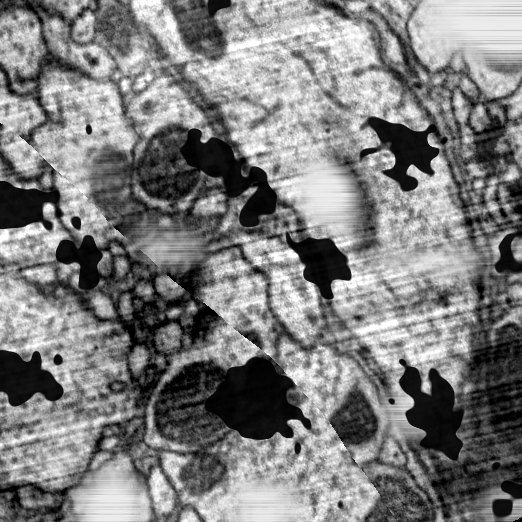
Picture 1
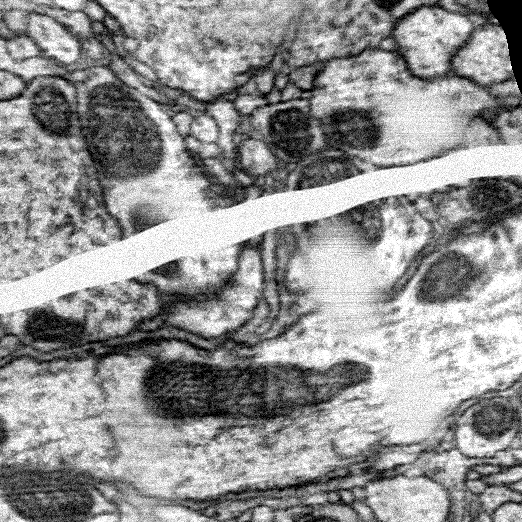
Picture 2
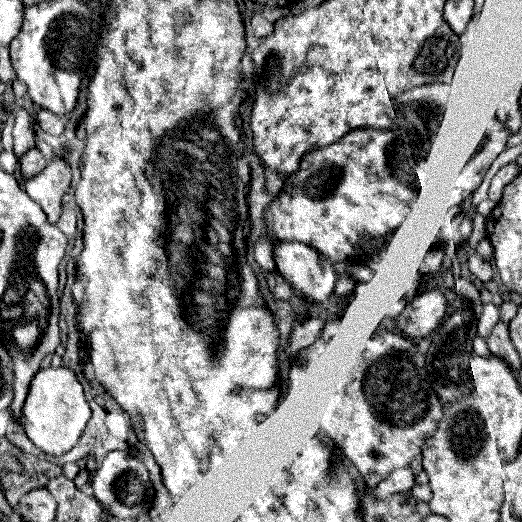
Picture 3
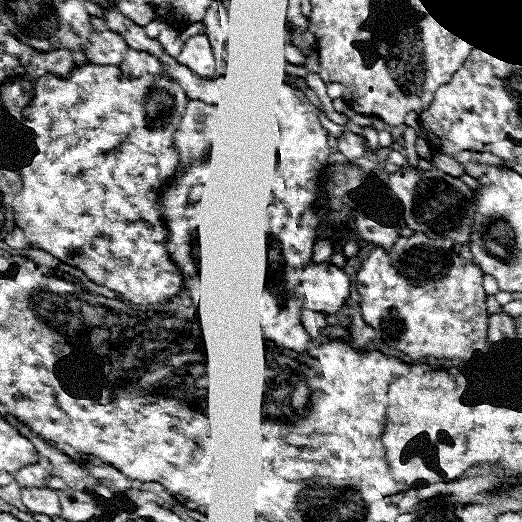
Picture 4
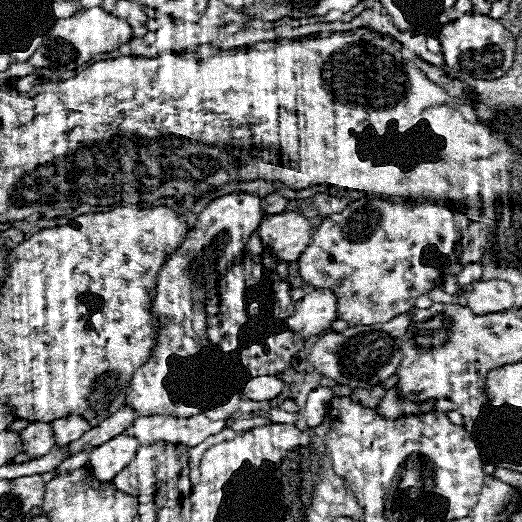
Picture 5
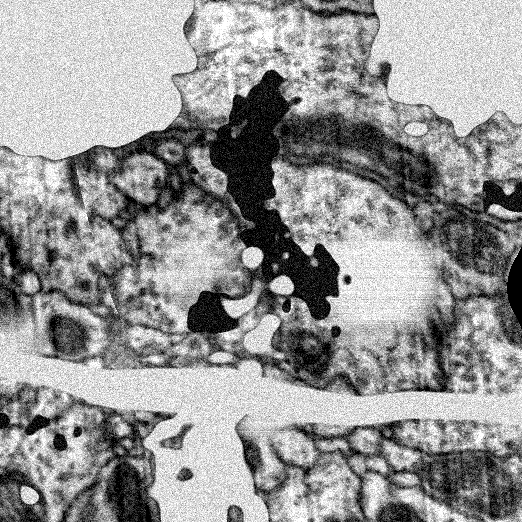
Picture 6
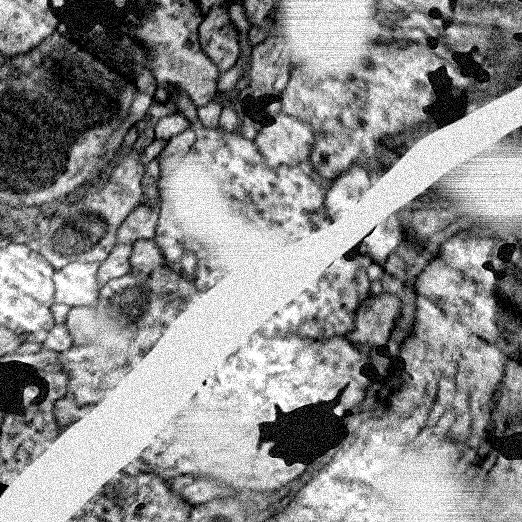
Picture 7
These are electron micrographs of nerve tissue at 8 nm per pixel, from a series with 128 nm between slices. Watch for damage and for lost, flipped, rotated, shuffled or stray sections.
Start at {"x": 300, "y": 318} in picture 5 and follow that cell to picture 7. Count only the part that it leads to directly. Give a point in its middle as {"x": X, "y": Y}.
{"x": 285, "y": 140}

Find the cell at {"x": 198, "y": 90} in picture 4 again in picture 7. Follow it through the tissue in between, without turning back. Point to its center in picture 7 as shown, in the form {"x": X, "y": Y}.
{"x": 140, "y": 223}

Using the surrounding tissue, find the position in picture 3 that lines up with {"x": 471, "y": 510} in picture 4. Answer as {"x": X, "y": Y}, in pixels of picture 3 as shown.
{"x": 152, "y": 514}

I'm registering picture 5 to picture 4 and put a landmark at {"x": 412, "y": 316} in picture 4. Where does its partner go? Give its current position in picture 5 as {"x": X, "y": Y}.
{"x": 365, "y": 246}

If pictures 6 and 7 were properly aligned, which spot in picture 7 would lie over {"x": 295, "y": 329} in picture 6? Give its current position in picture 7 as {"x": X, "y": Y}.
{"x": 141, "y": 306}

